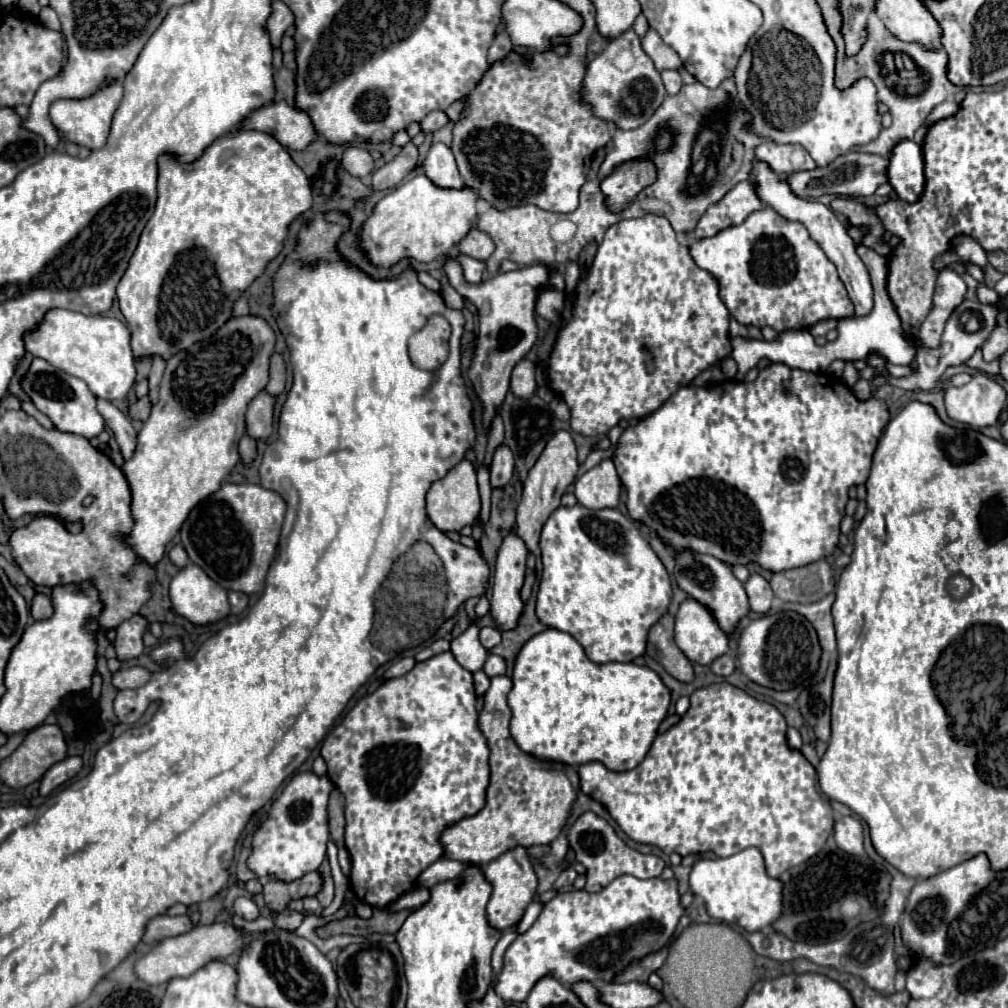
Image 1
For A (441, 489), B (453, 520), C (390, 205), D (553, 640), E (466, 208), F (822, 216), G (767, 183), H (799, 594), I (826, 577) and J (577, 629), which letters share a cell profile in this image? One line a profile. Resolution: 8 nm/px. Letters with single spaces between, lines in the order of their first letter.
A B
C E
D
F G
H I
J

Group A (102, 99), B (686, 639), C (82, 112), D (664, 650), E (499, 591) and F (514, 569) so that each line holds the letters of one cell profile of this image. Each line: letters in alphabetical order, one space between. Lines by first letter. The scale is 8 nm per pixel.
A C
B
D
E F

